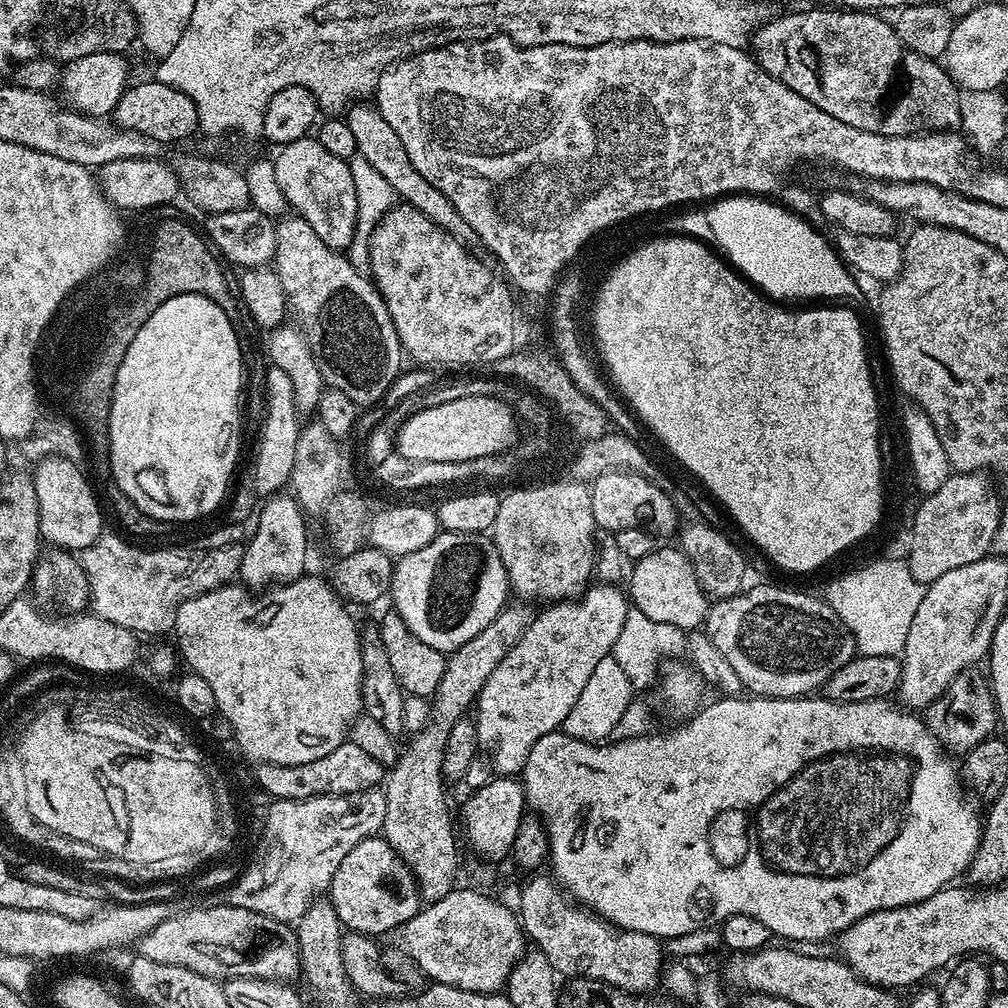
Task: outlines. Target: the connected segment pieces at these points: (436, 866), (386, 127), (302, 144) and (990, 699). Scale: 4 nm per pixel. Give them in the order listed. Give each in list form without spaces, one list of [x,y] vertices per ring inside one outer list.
[[[524,602],[509,603],[496,615],[494,622],[490,622],[490,626],[486,626],[486,630],[478,630],[478,634],[474,634],[474,638],[470,638],[470,642],[447,653],[442,664],[444,670],[442,682],[438,682],[438,690],[430,700],[431,716],[428,724],[411,737],[412,741],[405,748],[403,746],[396,764],[387,769],[386,779],[382,784],[386,800],[386,818],[382,836],[399,854],[400,861],[403,862],[405,868],[412,873],[421,901],[440,900],[446,897],[446,894],[450,894],[458,884],[456,881],[456,836],[458,840],[458,834],[457,831],[455,834],[452,830],[452,818],[448,814],[448,800],[444,797],[446,784],[442,772],[442,758],[443,751],[446,749],[446,740],[456,720],[462,718],[475,705],[482,686],[486,686],[486,678],[490,678],[490,674],[494,674],[498,662],[502,662],[502,658],[506,658],[506,654],[510,654],[510,650],[516,645],[518,638],[522,638],[522,634],[530,626],[534,612],[533,609],[528,608],[531,607]]]
[[[356,102],[347,107],[344,114],[345,122],[354,135],[354,140],[359,157],[366,161],[388,182],[395,195],[412,208],[418,209],[439,228],[446,230],[456,240],[462,241],[469,248],[477,247],[480,239],[477,232],[460,214],[454,205],[440,190],[433,186],[429,180],[410,162],[409,155],[406,154],[405,146],[402,140],[398,138],[397,132],[384,118],[382,118],[379,109],[368,102]]]
[[[316,138],[295,140],[283,145],[277,152],[280,153],[274,156],[274,174],[277,175],[278,186],[287,200],[287,207],[295,215],[308,222],[326,246],[335,250],[350,249],[352,239],[355,237],[358,198],[356,197],[354,178],[351,176],[349,161],[330,154],[330,151],[320,145]]]
[[[967,670],[959,673],[948,689],[936,701],[923,709],[922,719],[932,731],[932,736],[940,747],[949,753],[967,754],[972,748],[987,740],[998,728],[996,715],[996,695],[992,692],[989,677],[983,671]]]

